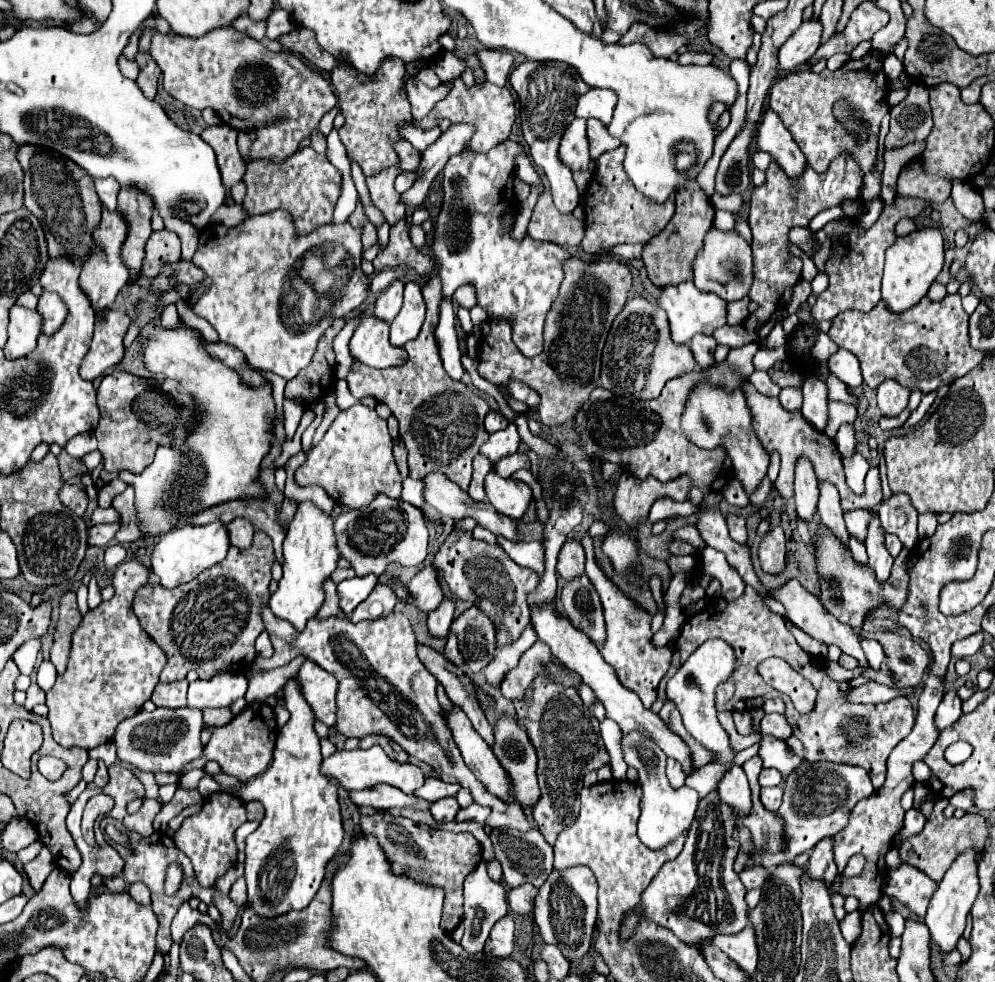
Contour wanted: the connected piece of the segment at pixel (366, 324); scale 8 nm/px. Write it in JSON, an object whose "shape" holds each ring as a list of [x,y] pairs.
{"shape":[[[365,315],[361,325],[355,329],[349,349],[351,355],[367,367],[385,369],[391,365],[401,365],[407,359],[407,351],[403,347],[393,347],[389,343],[389,323],[369,315]]]}

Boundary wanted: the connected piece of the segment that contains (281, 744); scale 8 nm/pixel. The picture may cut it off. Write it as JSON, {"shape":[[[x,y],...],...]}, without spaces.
{"shape":[[[297,677],[287,679],[275,701],[289,711],[289,721],[279,729],[269,769],[245,783],[241,797],[261,801],[265,817],[245,841],[245,879],[249,907],[259,915],[275,917],[291,909],[305,909],[315,897],[327,861],[343,841],[343,817],[337,785],[321,773],[321,745],[315,733],[315,711],[305,701]]]}

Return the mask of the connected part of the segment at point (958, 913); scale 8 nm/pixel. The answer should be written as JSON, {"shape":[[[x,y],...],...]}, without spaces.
{"shape":[[[967,849],[963,851],[955,861],[953,865],[949,867],[949,871],[945,873],[943,881],[939,883],[939,889],[935,891],[935,895],[931,897],[931,905],[927,909],[927,915],[925,915],[925,923],[929,927],[929,933],[931,933],[931,941],[937,945],[939,951],[951,951],[955,949],[955,943],[957,939],[963,935],[965,931],[965,917],[979,893],[979,875],[977,875],[977,853],[975,849]]]}

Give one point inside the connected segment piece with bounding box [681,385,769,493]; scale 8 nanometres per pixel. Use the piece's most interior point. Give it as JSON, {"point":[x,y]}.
{"point":[713,417]}

